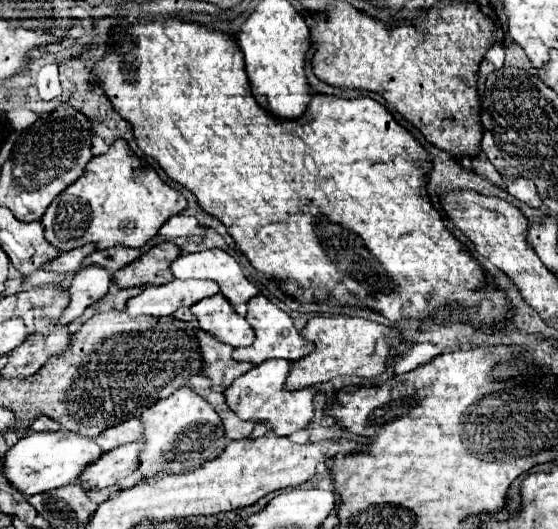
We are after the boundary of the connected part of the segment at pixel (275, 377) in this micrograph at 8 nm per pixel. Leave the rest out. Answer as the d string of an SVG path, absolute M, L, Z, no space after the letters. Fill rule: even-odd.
M266 360L254 366L252 370L236 378L230 384L230 388L226 388L226 392L222 392L226 396L228 408L234 410L234 414L238 414L240 420L268 424L276 436L290 436L306 428L314 416L314 406L312 406L314 390L304 388L304 390L286 392L282 386L288 378L288 372L290 372L290 362L282 362L282 360Z

